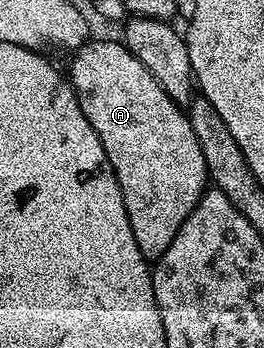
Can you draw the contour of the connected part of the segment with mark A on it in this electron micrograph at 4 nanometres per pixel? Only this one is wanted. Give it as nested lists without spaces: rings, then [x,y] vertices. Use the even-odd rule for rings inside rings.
[[[87,40],[73,57],[68,80],[74,86],[88,123],[92,123],[96,135],[100,135],[108,163],[112,163],[120,183],[128,223],[132,223],[132,235],[136,235],[136,243],[146,258],[162,257],[172,239],[176,239],[180,223],[192,215],[196,203],[208,188],[204,151],[200,151],[200,143],[196,143],[196,131],[192,131],[187,110],[164,95],[164,87],[152,79],[148,67],[144,67],[144,63],[140,63],[140,59],[136,59],[136,55],[119,41]]]

